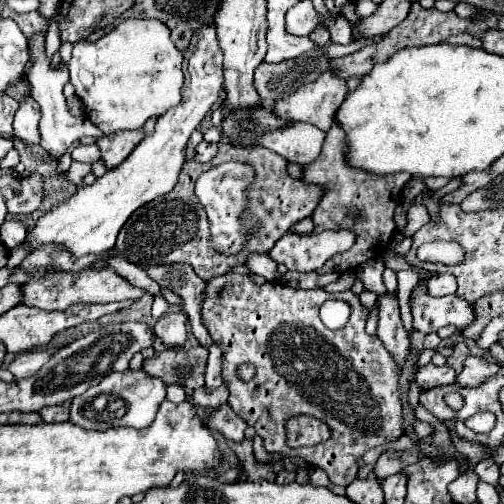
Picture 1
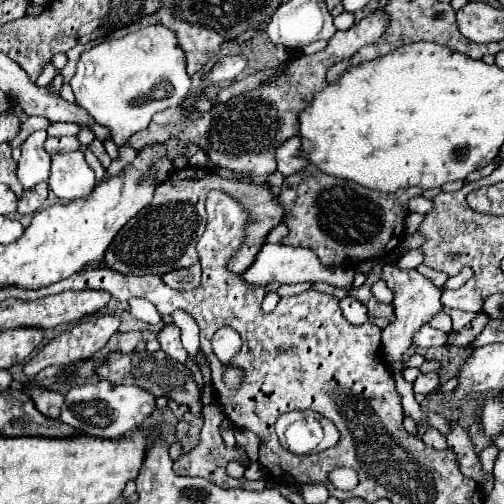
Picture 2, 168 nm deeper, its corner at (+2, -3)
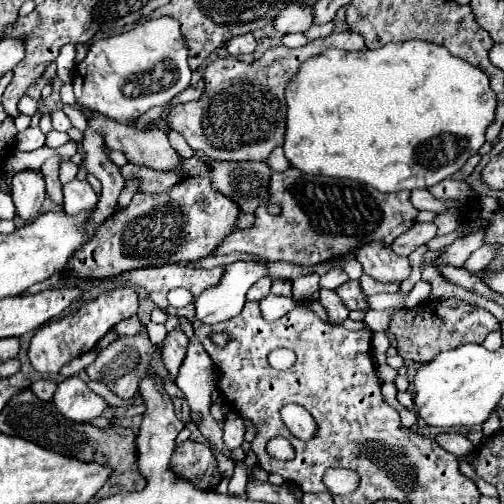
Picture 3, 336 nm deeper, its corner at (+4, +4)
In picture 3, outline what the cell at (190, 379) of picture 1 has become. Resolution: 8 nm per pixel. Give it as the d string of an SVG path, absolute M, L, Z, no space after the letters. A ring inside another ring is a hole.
M141 330L135 336L117 336L117 340L113 340L105 350L99 352L95 364L85 368L85 372L91 380L103 382L113 394L117 394L123 400L131 400L137 394L139 382L141 382L141 378L145 376L147 370L151 370L153 376L159 374L159 376L167 378L167 370L163 368L163 362L157 354L157 348L151 344L145 330Z

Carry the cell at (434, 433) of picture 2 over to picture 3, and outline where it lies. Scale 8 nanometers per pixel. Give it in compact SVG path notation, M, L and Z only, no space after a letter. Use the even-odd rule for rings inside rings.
M439 434L435 440L437 440L437 444L439 444L441 448L445 448L445 450L451 452L451 454L455 454L457 458L461 458L461 456L465 456L469 450L473 450L471 440L465 438L465 436L461 436L461 434Z

